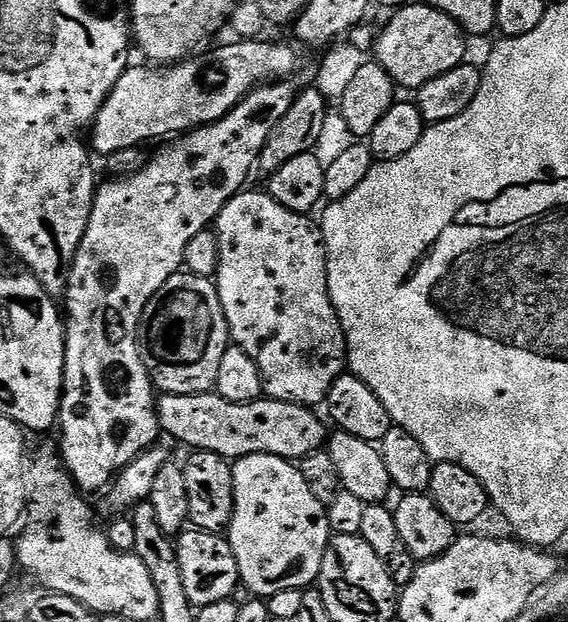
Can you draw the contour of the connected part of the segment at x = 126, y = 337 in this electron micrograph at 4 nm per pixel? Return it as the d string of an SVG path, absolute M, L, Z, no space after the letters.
M287 84L256 86L221 120L184 133L178 140L168 141L163 144L168 146L161 147L151 162L144 161L138 168L115 176L112 182L104 186L102 183L96 189L89 224L85 236L81 236L67 281L63 398L59 401L57 419L57 450L80 491L95 490L99 482L110 483L141 451L160 441L157 391L139 355L139 317L151 297L184 269L189 240L193 240L197 232L208 229L221 208L248 185L251 166L253 170L258 163L269 132L277 128L281 116L289 112L297 97L296 91L283 85Z

